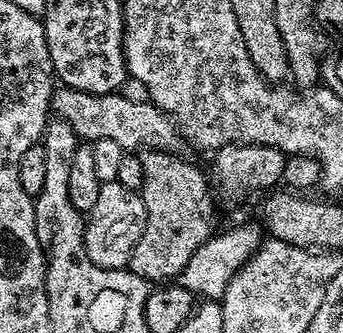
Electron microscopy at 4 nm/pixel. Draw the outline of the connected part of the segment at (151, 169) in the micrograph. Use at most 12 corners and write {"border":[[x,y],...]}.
{"border":[[169,150],[138,155],[147,219],[129,268],[180,277],[211,237],[209,178]]}

